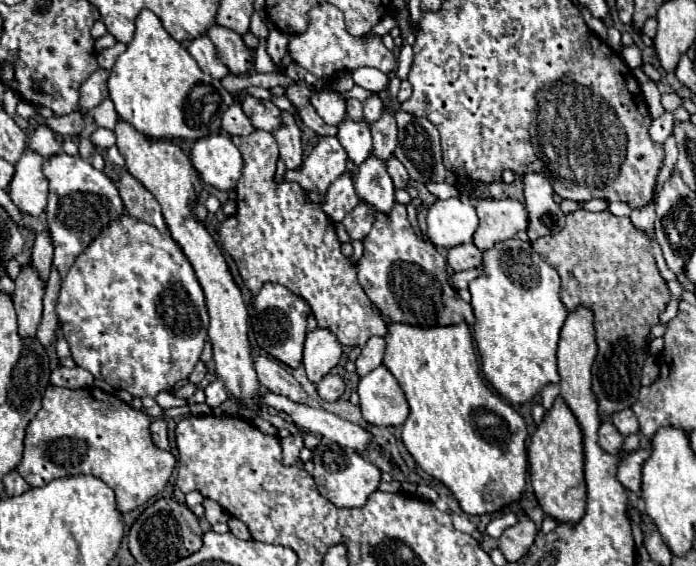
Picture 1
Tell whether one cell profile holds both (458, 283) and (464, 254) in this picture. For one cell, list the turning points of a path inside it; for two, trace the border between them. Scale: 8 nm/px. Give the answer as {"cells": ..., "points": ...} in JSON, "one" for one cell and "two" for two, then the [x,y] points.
{"cells":"two","points":[[451,273],[466,271],[469,269],[474,269],[475,267],[482,266]]}

